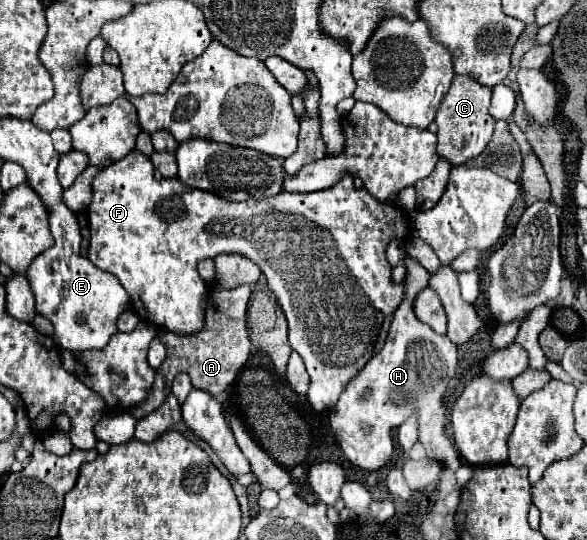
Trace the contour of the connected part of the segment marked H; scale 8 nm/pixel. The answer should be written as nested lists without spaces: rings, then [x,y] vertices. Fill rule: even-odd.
[[[405,256],[405,296],[393,314],[393,322],[385,340],[383,350],[373,356],[365,368],[347,384],[339,402],[335,404],[329,422],[331,430],[343,448],[343,454],[351,464],[363,470],[379,470],[383,468],[393,454],[393,430],[399,428],[413,410],[419,412],[419,440],[427,450],[427,456],[449,466],[459,460],[455,446],[445,436],[445,406],[443,394],[445,388],[455,374],[457,368],[457,346],[441,334],[435,334],[429,326],[417,320],[413,312],[413,300],[419,296],[423,288],[429,284],[429,272],[413,260],[413,256]],[[369,388],[371,396],[361,400],[361,392]]]

